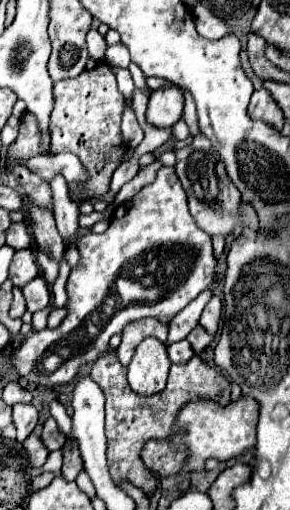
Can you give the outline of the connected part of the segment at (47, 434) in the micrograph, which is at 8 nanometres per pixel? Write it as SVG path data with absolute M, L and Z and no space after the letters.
M49 417L43 425L43 435L41 435L43 443L47 445L49 452L55 451L55 449L61 449L63 445L59 445L59 433L57 433L57 423L53 417Z

